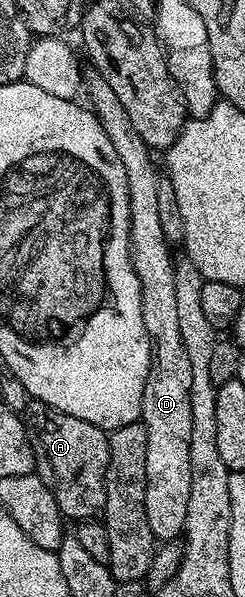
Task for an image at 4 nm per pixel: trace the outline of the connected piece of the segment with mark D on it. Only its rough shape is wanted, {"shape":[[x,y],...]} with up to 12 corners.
{"shape":[[96,72],[83,90],[127,172],[131,260],[153,363],[143,388],[147,524],[185,533],[191,359],[157,166]]}

